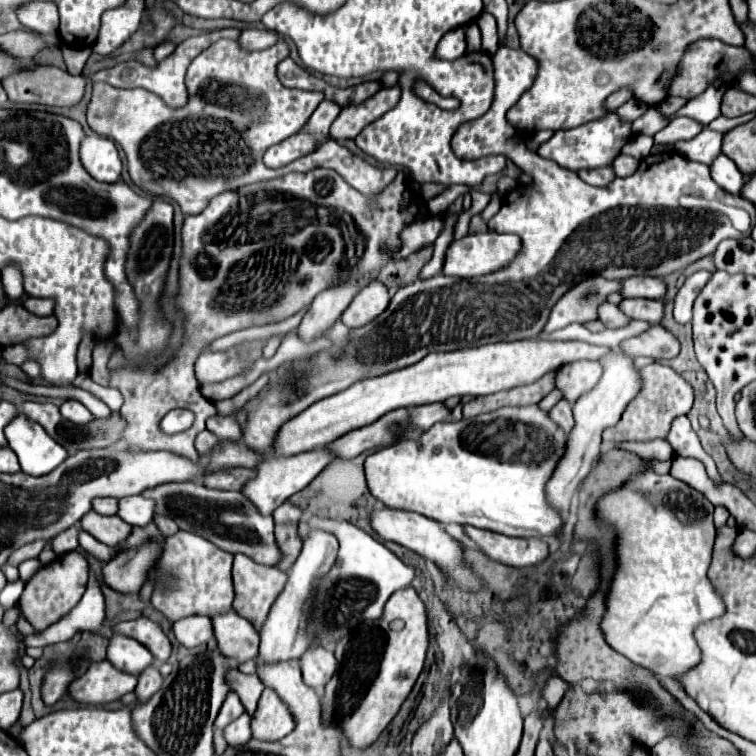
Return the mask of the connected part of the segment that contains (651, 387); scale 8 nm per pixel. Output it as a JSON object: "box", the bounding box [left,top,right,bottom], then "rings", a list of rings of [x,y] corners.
{"box":[603,362,693,442],"rings":[[[655,362],[655,364],[649,364],[649,366],[641,368],[641,376],[643,376],[643,390],[631,402],[631,406],[627,406],[627,410],[623,412],[623,418],[617,422],[617,426],[611,426],[603,432],[605,442],[665,438],[673,418],[681,416],[681,414],[687,414],[691,410],[691,406],[693,406],[693,388],[673,368]]]}

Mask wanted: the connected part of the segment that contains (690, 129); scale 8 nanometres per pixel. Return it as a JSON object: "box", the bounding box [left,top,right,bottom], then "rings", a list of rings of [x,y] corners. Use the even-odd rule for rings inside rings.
{"box":[654,116,705,144],"rings":[[[675,116],[665,128],[654,135],[654,144],[674,144],[677,140],[691,140],[695,138],[705,126],[691,118]]]}

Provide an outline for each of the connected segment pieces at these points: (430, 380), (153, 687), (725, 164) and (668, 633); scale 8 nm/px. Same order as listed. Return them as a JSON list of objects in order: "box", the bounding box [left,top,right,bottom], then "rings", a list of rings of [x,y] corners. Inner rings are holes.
[{"box":[275,340,609,456],"rings":[[[517,340],[495,342],[477,348],[463,348],[453,352],[433,352],[421,362],[355,382],[343,392],[323,398],[285,422],[277,434],[275,456],[293,456],[297,452],[309,452],[331,444],[339,436],[373,424],[383,414],[397,408],[413,408],[421,404],[443,402],[451,396],[487,396],[499,390],[511,390],[521,384],[531,384],[545,372],[557,370],[575,360],[597,360],[607,354],[609,348],[593,346],[587,342],[551,342],[551,340]]]},{"box":[135,666,163,702],"rings":[[[149,666],[147,670],[143,670],[139,674],[139,684],[135,688],[135,694],[137,694],[139,702],[149,700],[161,688],[161,682],[163,682],[163,676],[159,674],[159,670],[155,666]]]},{"box":[711,156,747,194],"rings":[[[719,156],[713,164],[711,164],[711,176],[713,180],[727,190],[729,194],[741,194],[747,178],[745,174],[741,174],[737,170],[737,166],[733,166],[733,162],[727,156]]]},{"box":[599,470,725,678],"rings":[[[653,470],[629,480],[621,490],[607,494],[599,502],[599,516],[617,528],[619,570],[607,596],[607,612],[601,620],[607,644],[631,662],[655,672],[663,678],[679,678],[701,660],[701,650],[693,638],[693,630],[707,620],[725,614],[725,602],[707,576],[713,556],[715,524],[713,504],[695,488],[673,478],[659,476]]]}]

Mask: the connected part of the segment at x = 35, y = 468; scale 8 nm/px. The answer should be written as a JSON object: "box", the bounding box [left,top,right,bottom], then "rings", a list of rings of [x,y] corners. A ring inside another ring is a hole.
{"box":[5,414,69,476],"rings":[[[19,414],[7,428],[5,436],[9,440],[11,450],[17,454],[21,470],[31,476],[43,476],[53,472],[69,452],[57,444],[49,434],[37,424]]]}

